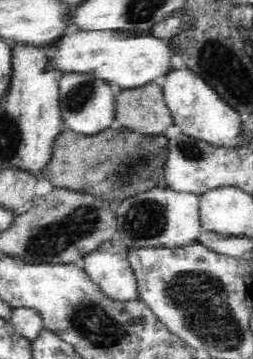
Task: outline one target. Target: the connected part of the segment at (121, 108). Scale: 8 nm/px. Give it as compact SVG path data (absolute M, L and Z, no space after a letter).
M161 82L124 88L116 100L115 122L120 122L122 128L142 134L164 134L175 124Z

